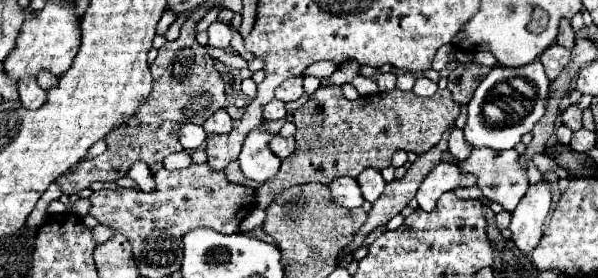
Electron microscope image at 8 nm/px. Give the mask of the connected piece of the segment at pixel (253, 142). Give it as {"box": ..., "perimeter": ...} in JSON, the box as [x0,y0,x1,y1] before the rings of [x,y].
{"box":[238,125,280,183],"perimeter":[[[262,125],[254,127],[242,145],[238,163],[242,173],[248,179],[254,179],[258,183],[266,183],[272,175],[278,173],[280,169],[280,159],[270,151],[268,143],[270,143],[272,135],[268,131],[264,131]]]}

